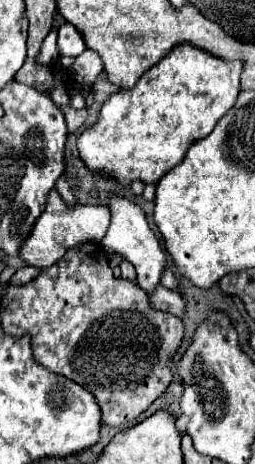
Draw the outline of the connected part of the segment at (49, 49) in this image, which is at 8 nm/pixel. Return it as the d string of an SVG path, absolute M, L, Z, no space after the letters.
M54 28L48 36L46 36L46 40L44 40L44 44L42 44L42 50L40 50L40 62L42 64L52 64L56 58L58 58L58 46L56 46L56 34L58 34L58 30Z

